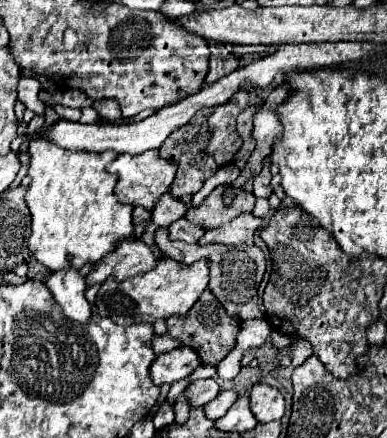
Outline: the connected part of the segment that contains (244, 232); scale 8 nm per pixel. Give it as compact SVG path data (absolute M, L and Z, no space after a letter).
M239 214L227 224L221 224L217 228L205 230L205 234L199 238L199 246L207 244L231 244L231 246L251 246L253 234L263 226L263 220L253 214Z

